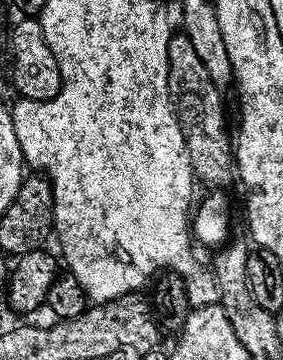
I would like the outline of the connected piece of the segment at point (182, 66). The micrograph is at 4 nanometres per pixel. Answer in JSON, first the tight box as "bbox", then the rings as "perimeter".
{"bbox":[167,33,235,189],"perimeter":[[[173,33],[169,37],[167,49],[167,61],[169,72],[167,73],[167,85],[169,86],[169,100],[173,103],[173,112],[181,126],[181,132],[187,145],[187,157],[191,161],[191,169],[198,180],[201,179],[209,186],[209,189],[221,189],[224,183],[234,182],[235,179],[235,147],[231,142],[231,133],[225,129],[225,103],[221,100],[222,88],[211,81],[211,73],[207,73],[207,65],[195,53],[195,45],[183,33]]]}

